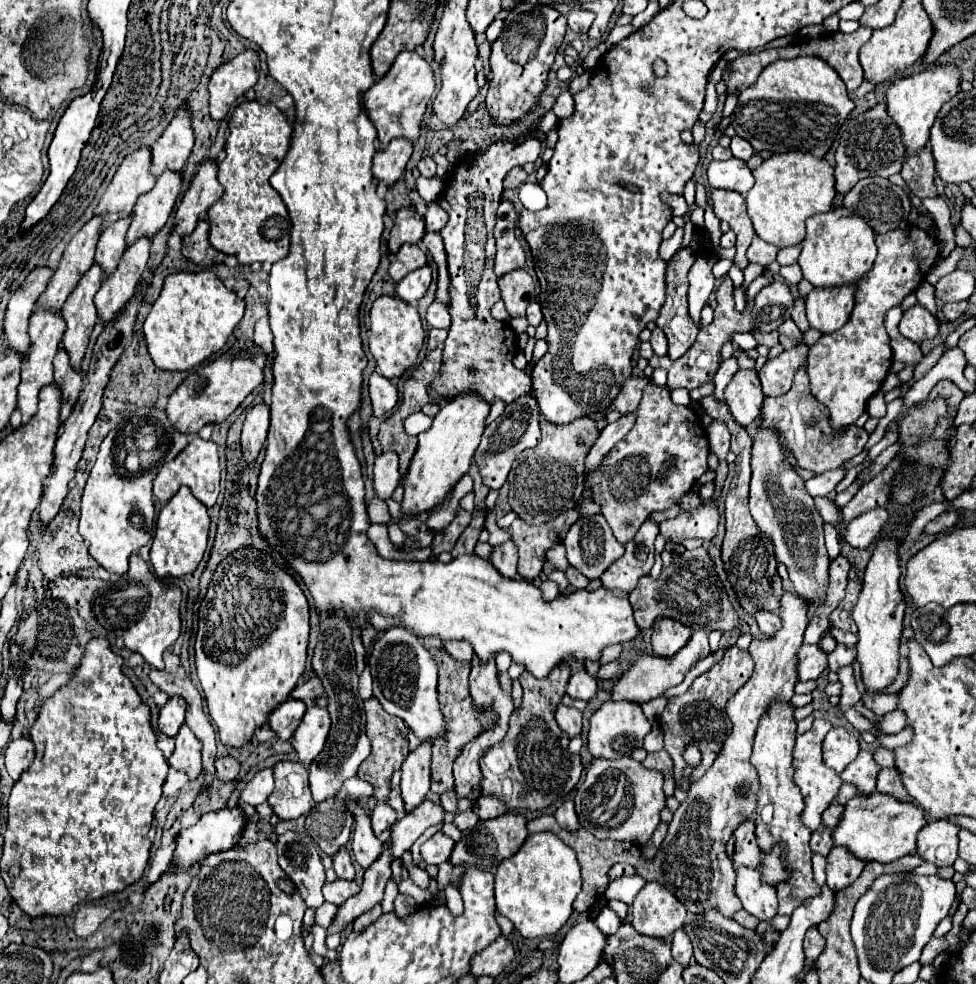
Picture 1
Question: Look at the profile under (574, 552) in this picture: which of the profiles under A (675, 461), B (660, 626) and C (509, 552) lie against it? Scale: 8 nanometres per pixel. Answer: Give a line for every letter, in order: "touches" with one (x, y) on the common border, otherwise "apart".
A: touches (612, 530)
B: apart
C: apart

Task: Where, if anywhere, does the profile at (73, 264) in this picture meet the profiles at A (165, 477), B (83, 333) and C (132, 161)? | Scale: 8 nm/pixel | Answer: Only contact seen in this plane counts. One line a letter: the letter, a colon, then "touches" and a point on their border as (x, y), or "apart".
A: apart
B: touches (76, 284)
C: touches (102, 219)

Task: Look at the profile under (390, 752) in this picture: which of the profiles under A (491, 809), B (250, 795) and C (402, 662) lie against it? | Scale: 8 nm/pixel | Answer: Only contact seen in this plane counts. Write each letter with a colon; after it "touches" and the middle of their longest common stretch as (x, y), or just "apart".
A: apart
B: apart
C: touches (389, 712)

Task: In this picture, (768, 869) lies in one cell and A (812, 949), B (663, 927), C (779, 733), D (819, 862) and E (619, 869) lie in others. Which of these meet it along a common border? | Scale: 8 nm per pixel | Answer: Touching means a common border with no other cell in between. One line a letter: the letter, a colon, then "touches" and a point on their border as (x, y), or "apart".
A: apart
B: apart
C: touches (779, 860)
D: apart
E: apart

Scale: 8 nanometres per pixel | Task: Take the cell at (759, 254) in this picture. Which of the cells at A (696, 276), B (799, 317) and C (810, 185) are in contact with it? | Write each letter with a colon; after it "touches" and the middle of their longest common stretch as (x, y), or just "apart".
A: apart
B: apart
C: touches (767, 242)

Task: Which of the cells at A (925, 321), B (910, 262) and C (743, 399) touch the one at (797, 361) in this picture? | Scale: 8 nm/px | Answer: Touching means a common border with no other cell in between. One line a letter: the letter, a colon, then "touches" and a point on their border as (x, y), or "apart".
A: apart
B: touches (806, 357)
C: touches (760, 385)

